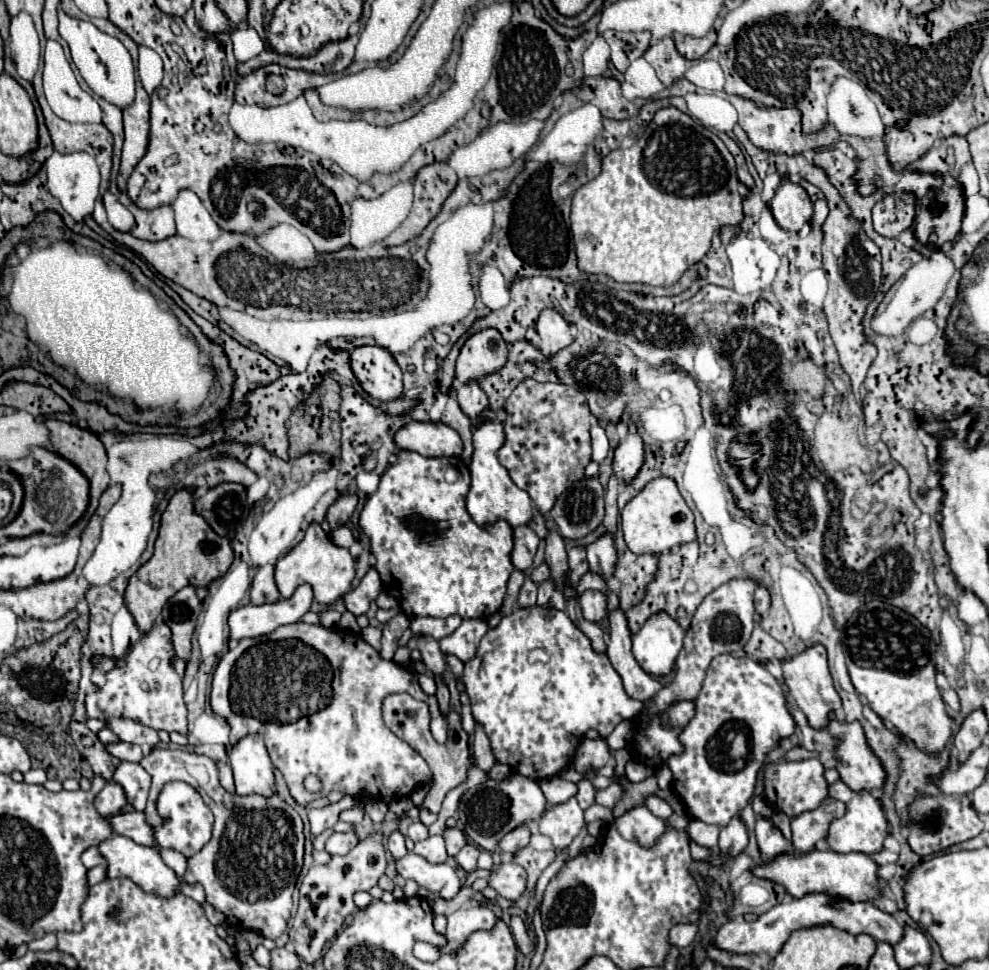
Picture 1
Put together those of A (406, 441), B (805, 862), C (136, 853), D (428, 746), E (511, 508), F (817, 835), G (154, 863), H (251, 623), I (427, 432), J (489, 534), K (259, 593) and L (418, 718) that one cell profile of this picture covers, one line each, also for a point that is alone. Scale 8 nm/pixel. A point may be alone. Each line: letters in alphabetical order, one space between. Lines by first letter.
A I
B
C G
D L
E
F
H
J
K

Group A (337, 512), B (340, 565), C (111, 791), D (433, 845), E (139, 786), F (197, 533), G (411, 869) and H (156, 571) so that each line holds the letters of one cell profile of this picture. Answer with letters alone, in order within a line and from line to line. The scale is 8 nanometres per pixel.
A
B
C
D
E
F H
G

